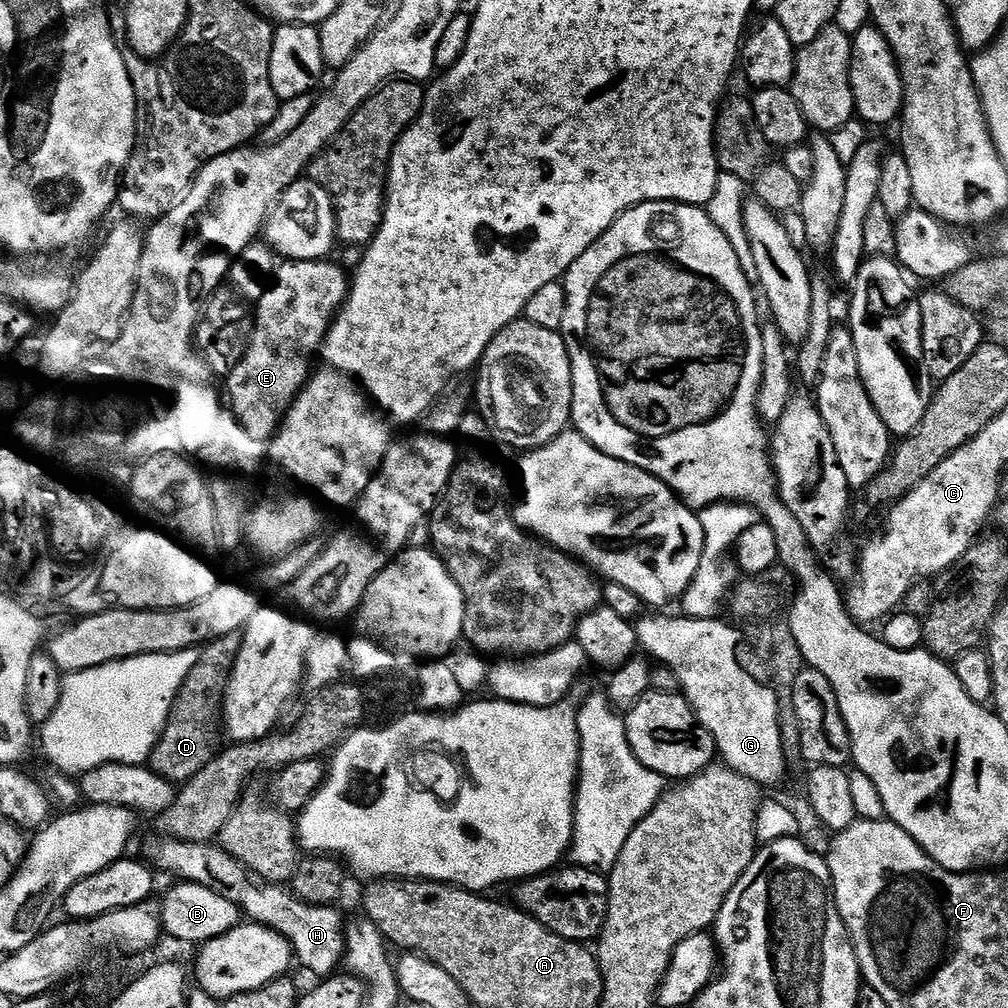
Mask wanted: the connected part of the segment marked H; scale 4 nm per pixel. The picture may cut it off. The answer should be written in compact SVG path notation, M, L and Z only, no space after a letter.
M155 838L148 841L142 852L145 861L157 871L168 872L184 882L204 885L230 900L253 923L271 928L292 944L298 964L302 964L316 978L333 975L343 963L347 952L346 922L337 907L312 905L294 897L285 887L253 880L241 862L233 859L219 845L184 843L181 840Z

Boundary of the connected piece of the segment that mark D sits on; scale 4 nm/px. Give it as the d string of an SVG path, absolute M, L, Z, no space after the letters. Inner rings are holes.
M239 635L213 640L200 652L198 662L194 662L194 670L186 674L186 682L182 682L174 698L174 706L168 715L164 733L160 736L160 743L150 757L150 768L165 780L187 782L212 761L212 739L216 736L216 728L218 732L218 717L222 712L224 691L228 689L228 676L232 672L239 649Z

